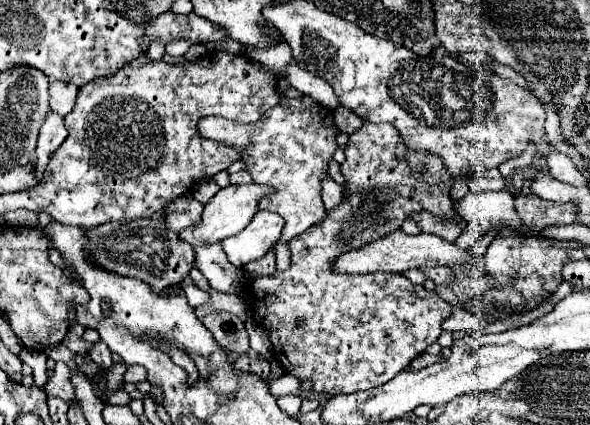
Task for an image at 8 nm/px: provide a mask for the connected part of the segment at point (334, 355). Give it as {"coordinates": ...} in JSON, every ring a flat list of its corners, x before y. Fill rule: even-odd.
{"coordinates":[[363,119,363,125,349,135,345,157,347,159,339,165,339,169,345,177,345,185,349,187,347,197,343,197,333,211,327,211,321,221,309,227,307,233,301,233,287,243,291,251,291,265,287,271,253,277,253,281,247,283,255,297,255,301,249,301,253,319,269,331,277,361,289,375,295,375,299,381,309,379,315,391,325,391,331,395,373,389,407,369,415,357,419,357,431,343,439,339,443,331,441,323,451,315,451,305,435,291,431,293,423,285,413,285,402,274,333,273,333,269,329,269,329,261,333,261,337,253,345,253,345,249,359,249,377,237,385,237,385,233,401,229,405,219,411,219,411,213,417,213,417,209,437,213,441,221,445,221,445,217,457,217,457,221,463,221,449,199,453,175,445,169,441,157,435,153,409,149,394,126],[299,317,305,319,303,325,297,325]]}

